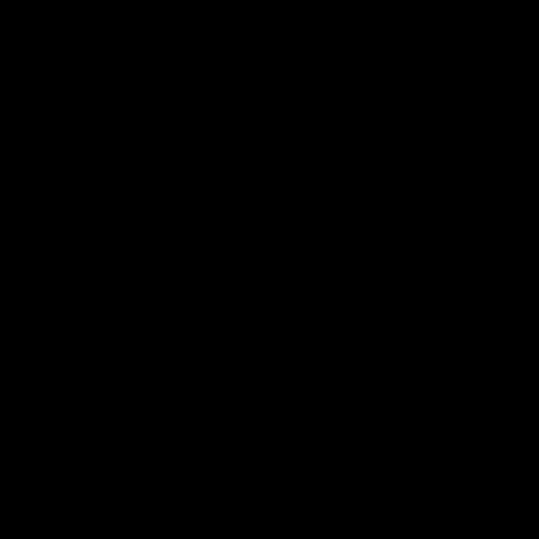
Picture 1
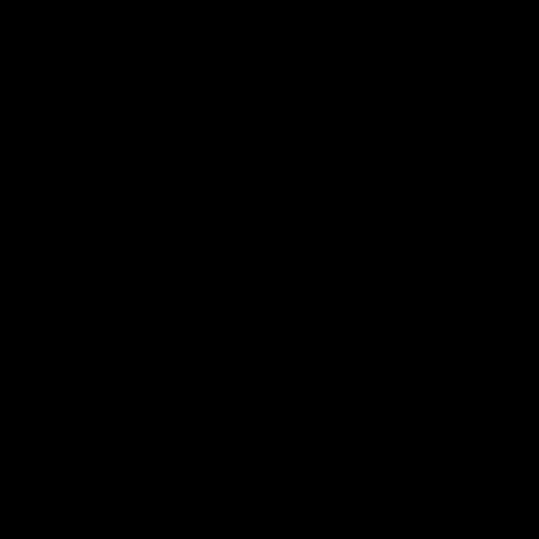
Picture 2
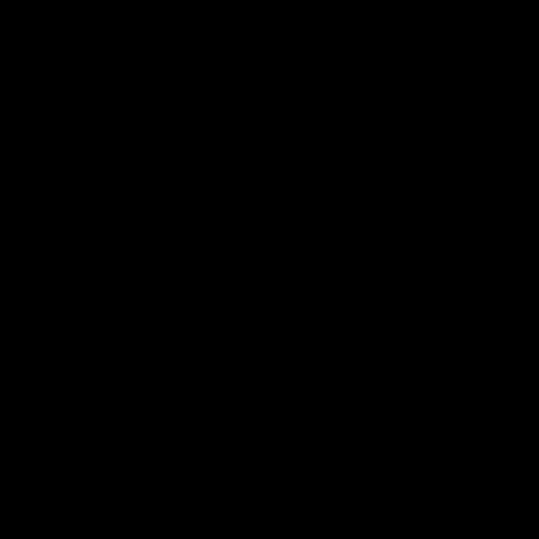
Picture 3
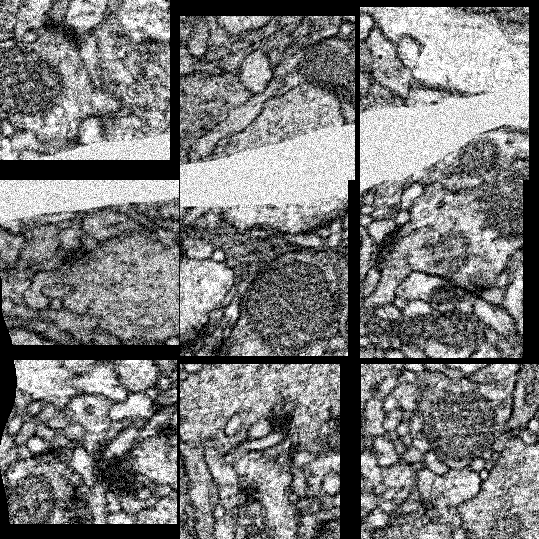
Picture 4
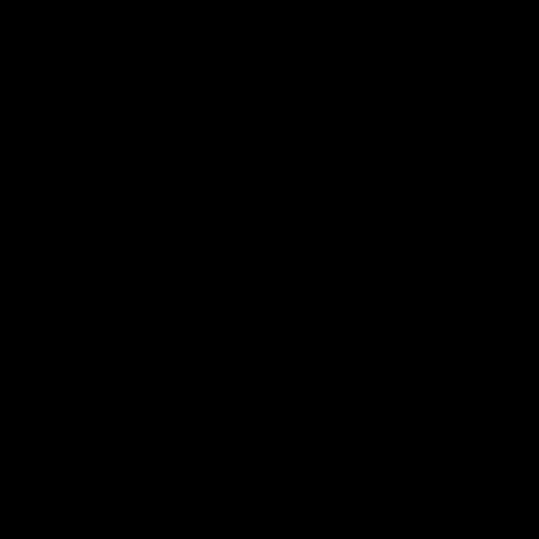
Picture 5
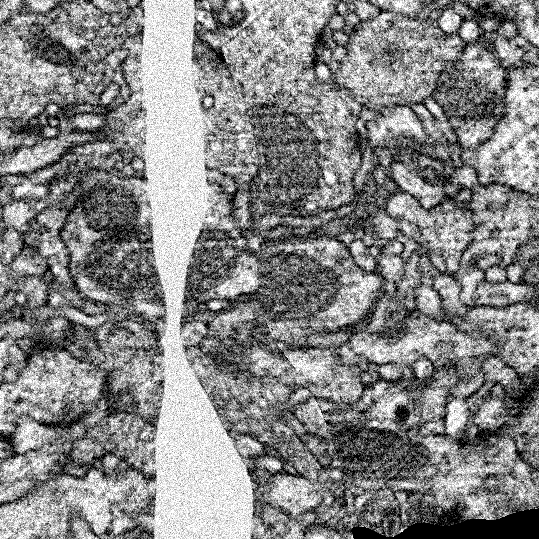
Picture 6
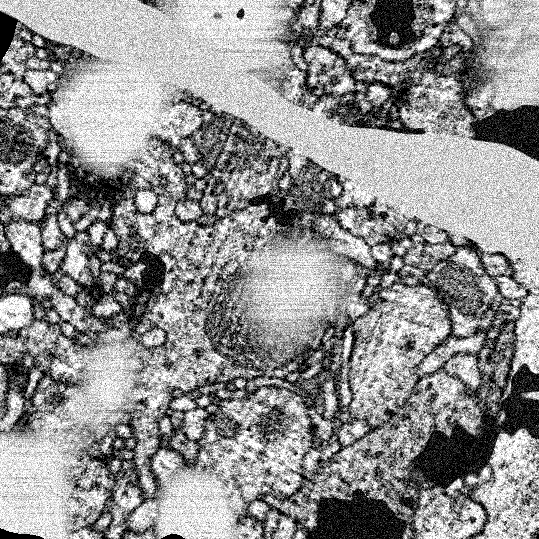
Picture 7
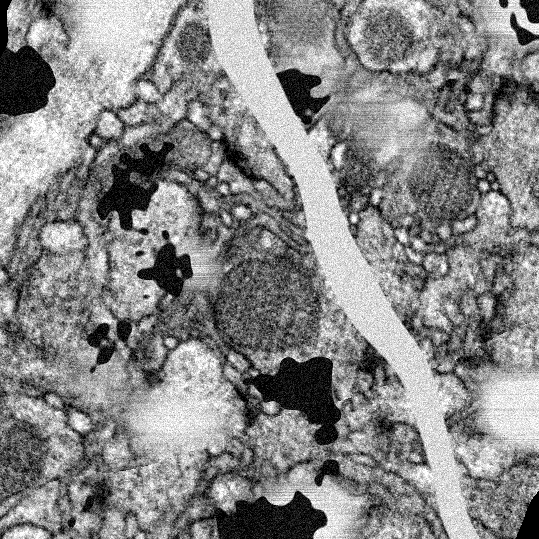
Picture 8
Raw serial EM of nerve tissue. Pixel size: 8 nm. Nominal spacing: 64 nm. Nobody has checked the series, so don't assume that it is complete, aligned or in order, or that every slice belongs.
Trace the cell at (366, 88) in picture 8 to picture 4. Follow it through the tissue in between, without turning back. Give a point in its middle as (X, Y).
(494, 318)

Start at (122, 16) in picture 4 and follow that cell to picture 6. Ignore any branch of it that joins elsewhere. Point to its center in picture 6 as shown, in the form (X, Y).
(131, 437)

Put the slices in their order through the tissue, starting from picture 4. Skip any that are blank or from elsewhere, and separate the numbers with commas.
4, 8, 7, 6

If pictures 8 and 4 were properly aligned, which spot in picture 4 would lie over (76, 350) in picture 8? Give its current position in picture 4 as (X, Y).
(159, 109)

